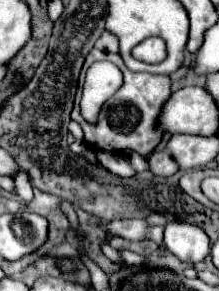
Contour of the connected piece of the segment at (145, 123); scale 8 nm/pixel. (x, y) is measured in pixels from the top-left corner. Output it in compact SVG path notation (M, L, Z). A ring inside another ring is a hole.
M91 49L91 55L87 55L78 79L71 119L75 119L83 127L85 143L91 149L103 149L103 151L133 149L133 151L141 153L143 157L147 157L157 147L157 143L161 141L161 133L155 129L155 121L157 121L157 115L159 115L159 111L161 111L161 107L163 107L163 103L167 101L169 95L171 95L171 79L167 75L133 73L133 71L129 71L125 67L125 63L123 63L123 59L121 59L119 53L105 53L105 51L99 51L99 49ZM101 59L107 59L111 63L115 63L121 69L121 73L123 73L125 79L123 79L121 89L101 107L99 119L95 123L87 123L80 113L83 85L89 65L95 63L95 61L101 61Z

